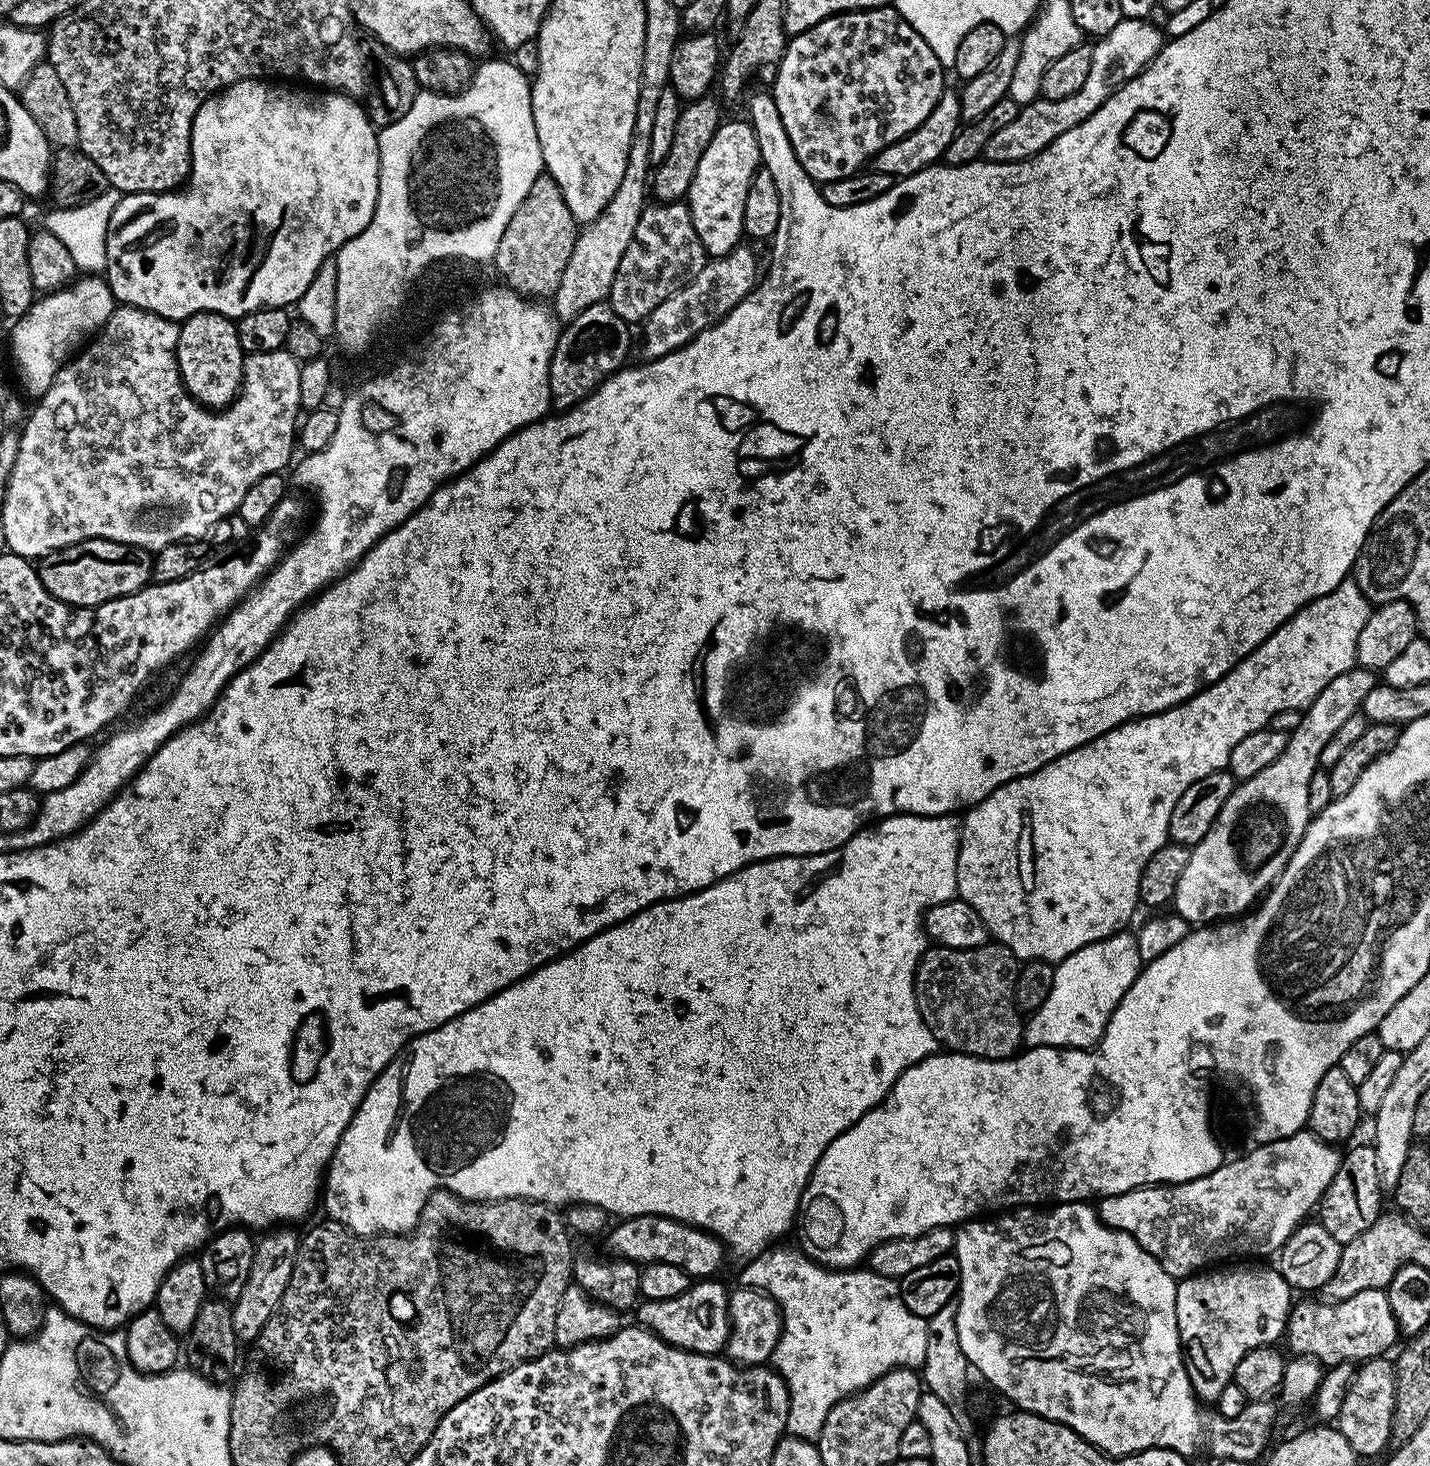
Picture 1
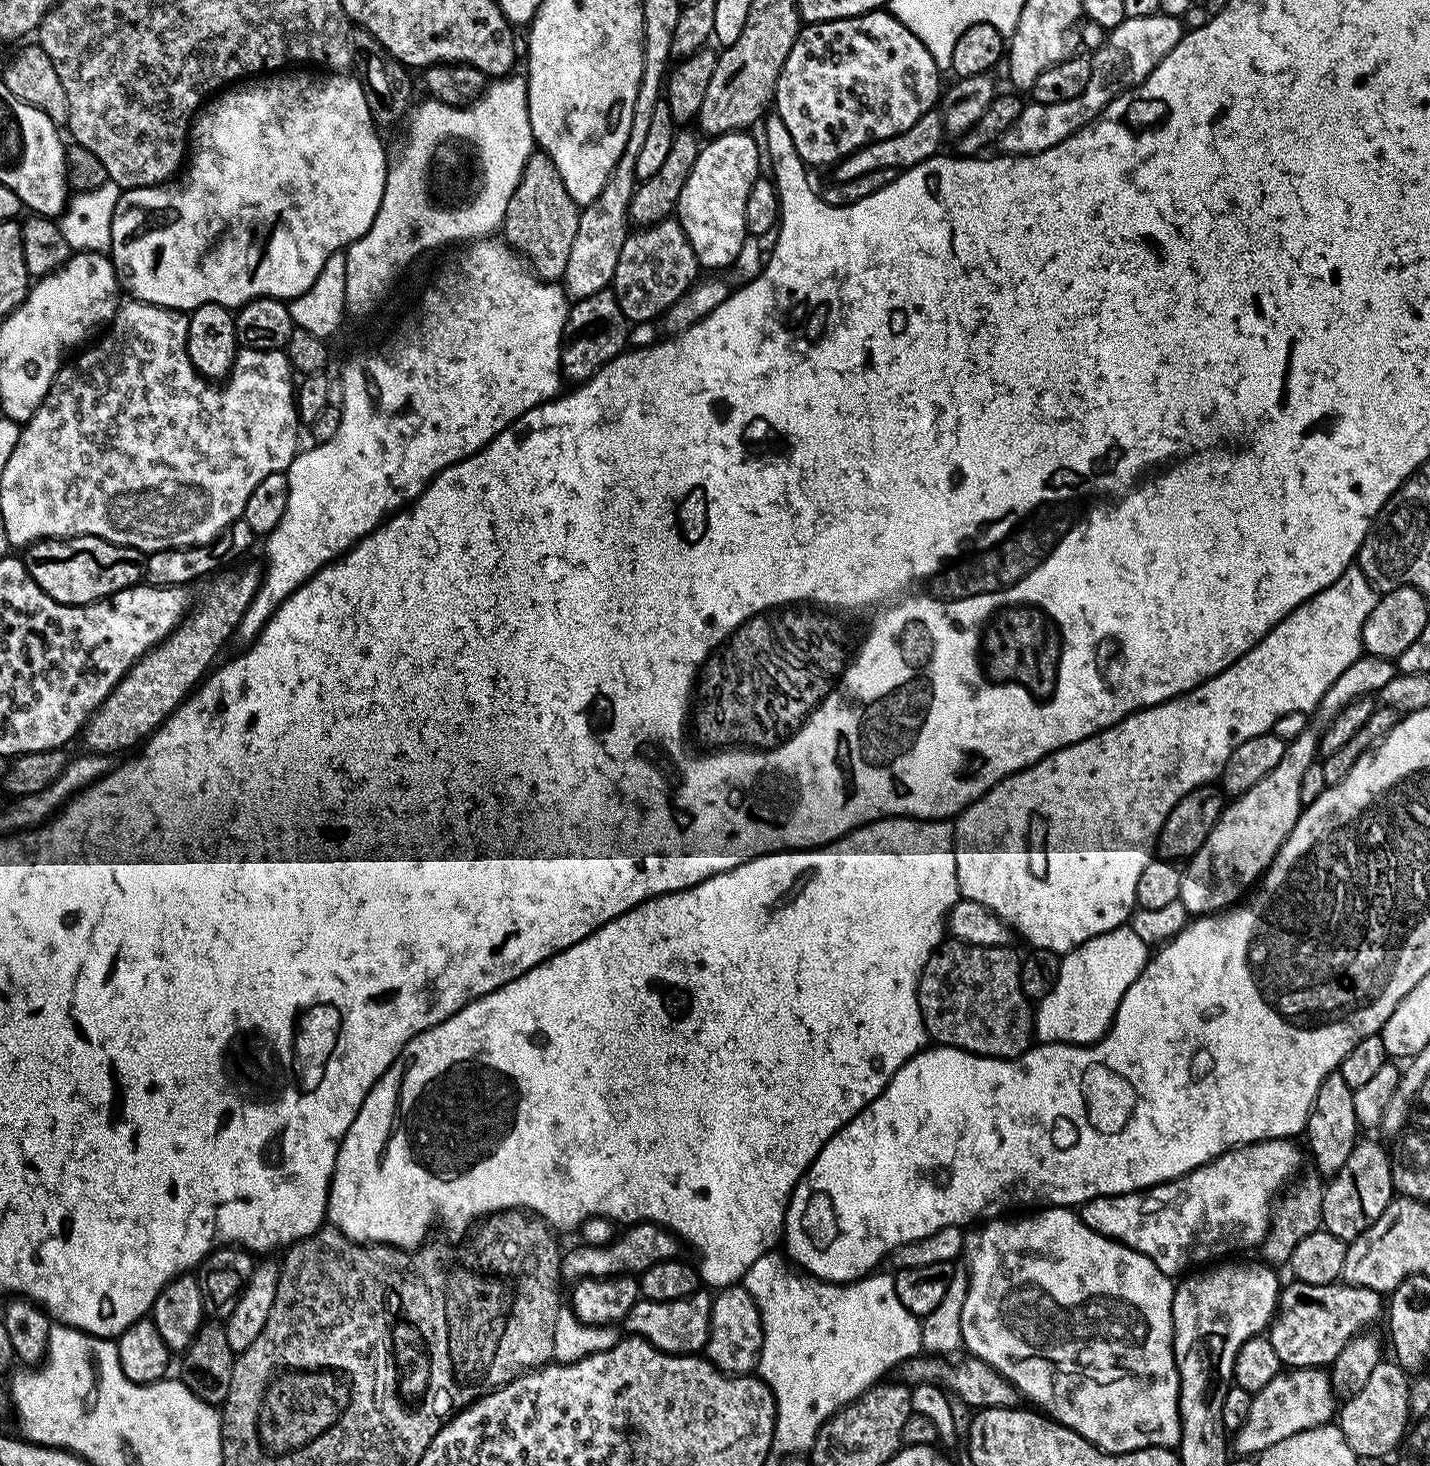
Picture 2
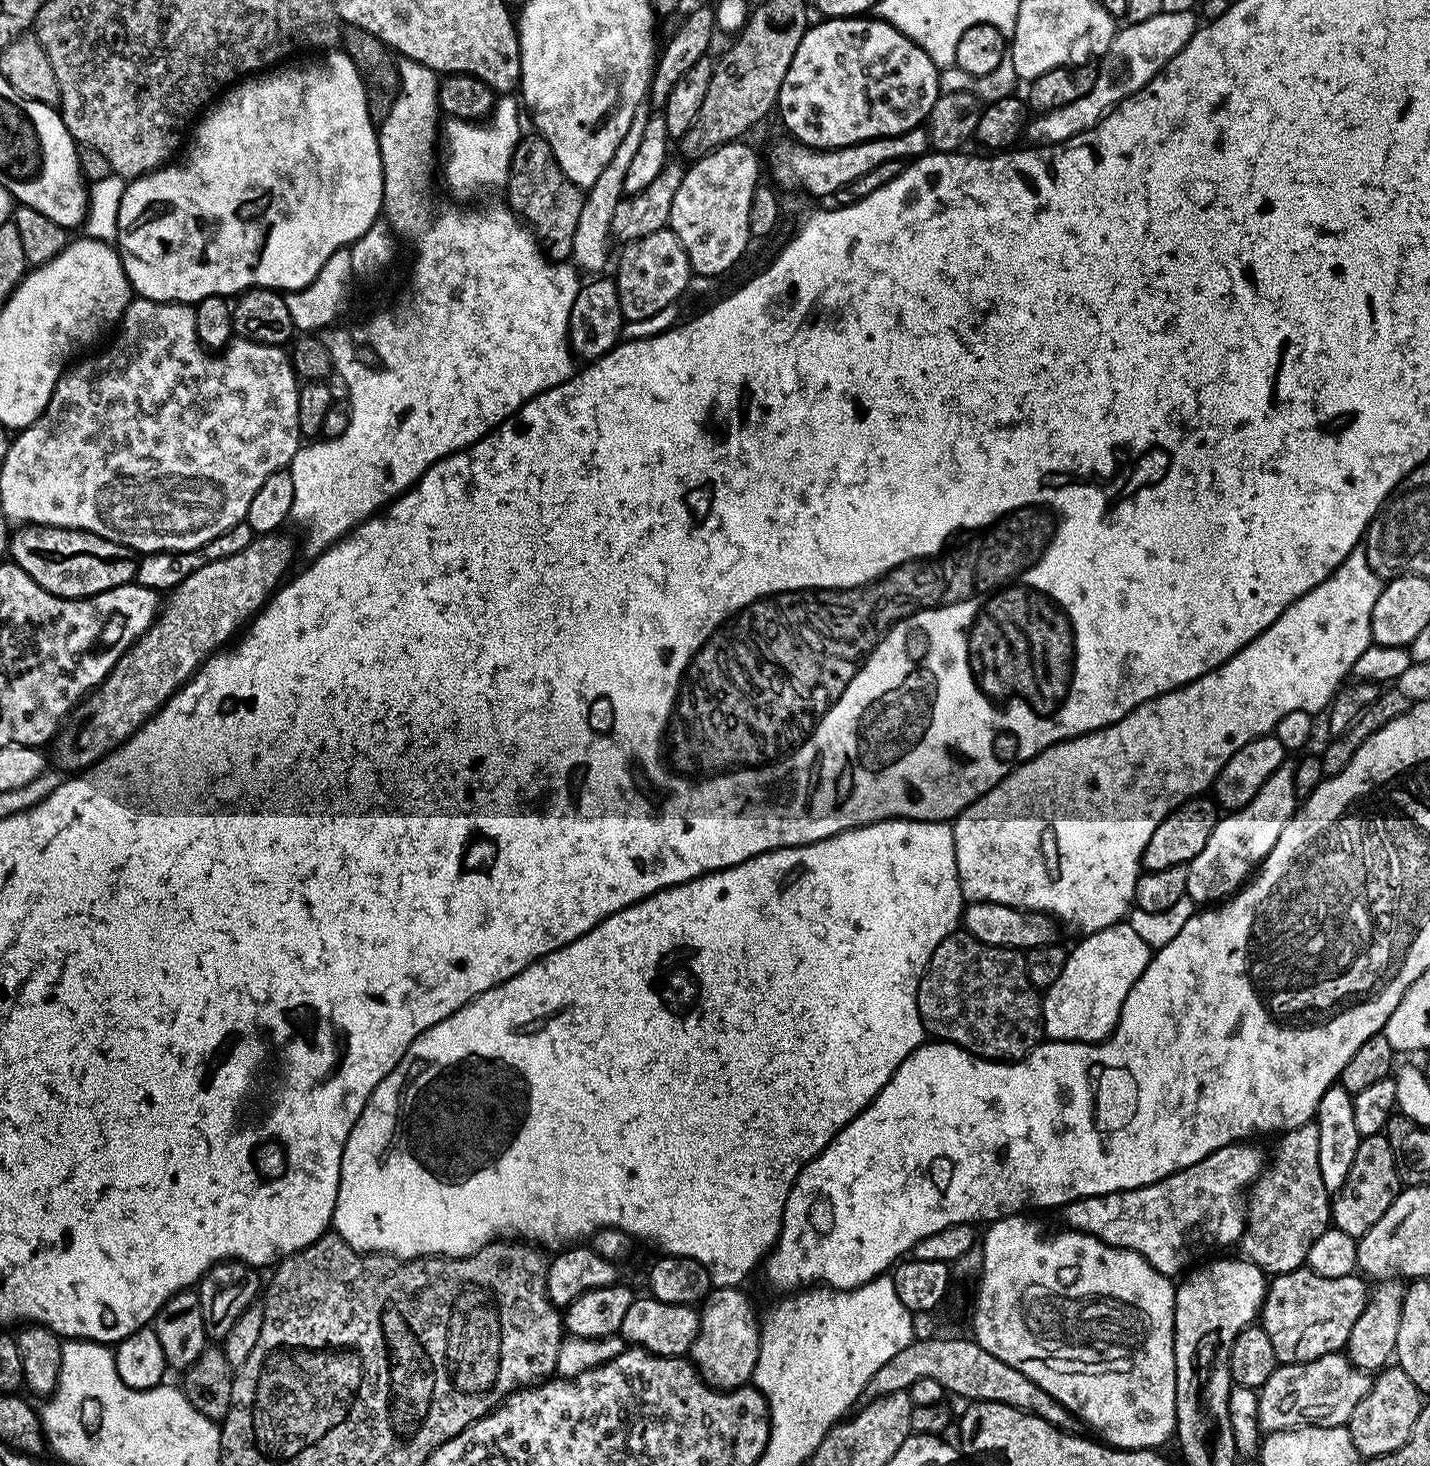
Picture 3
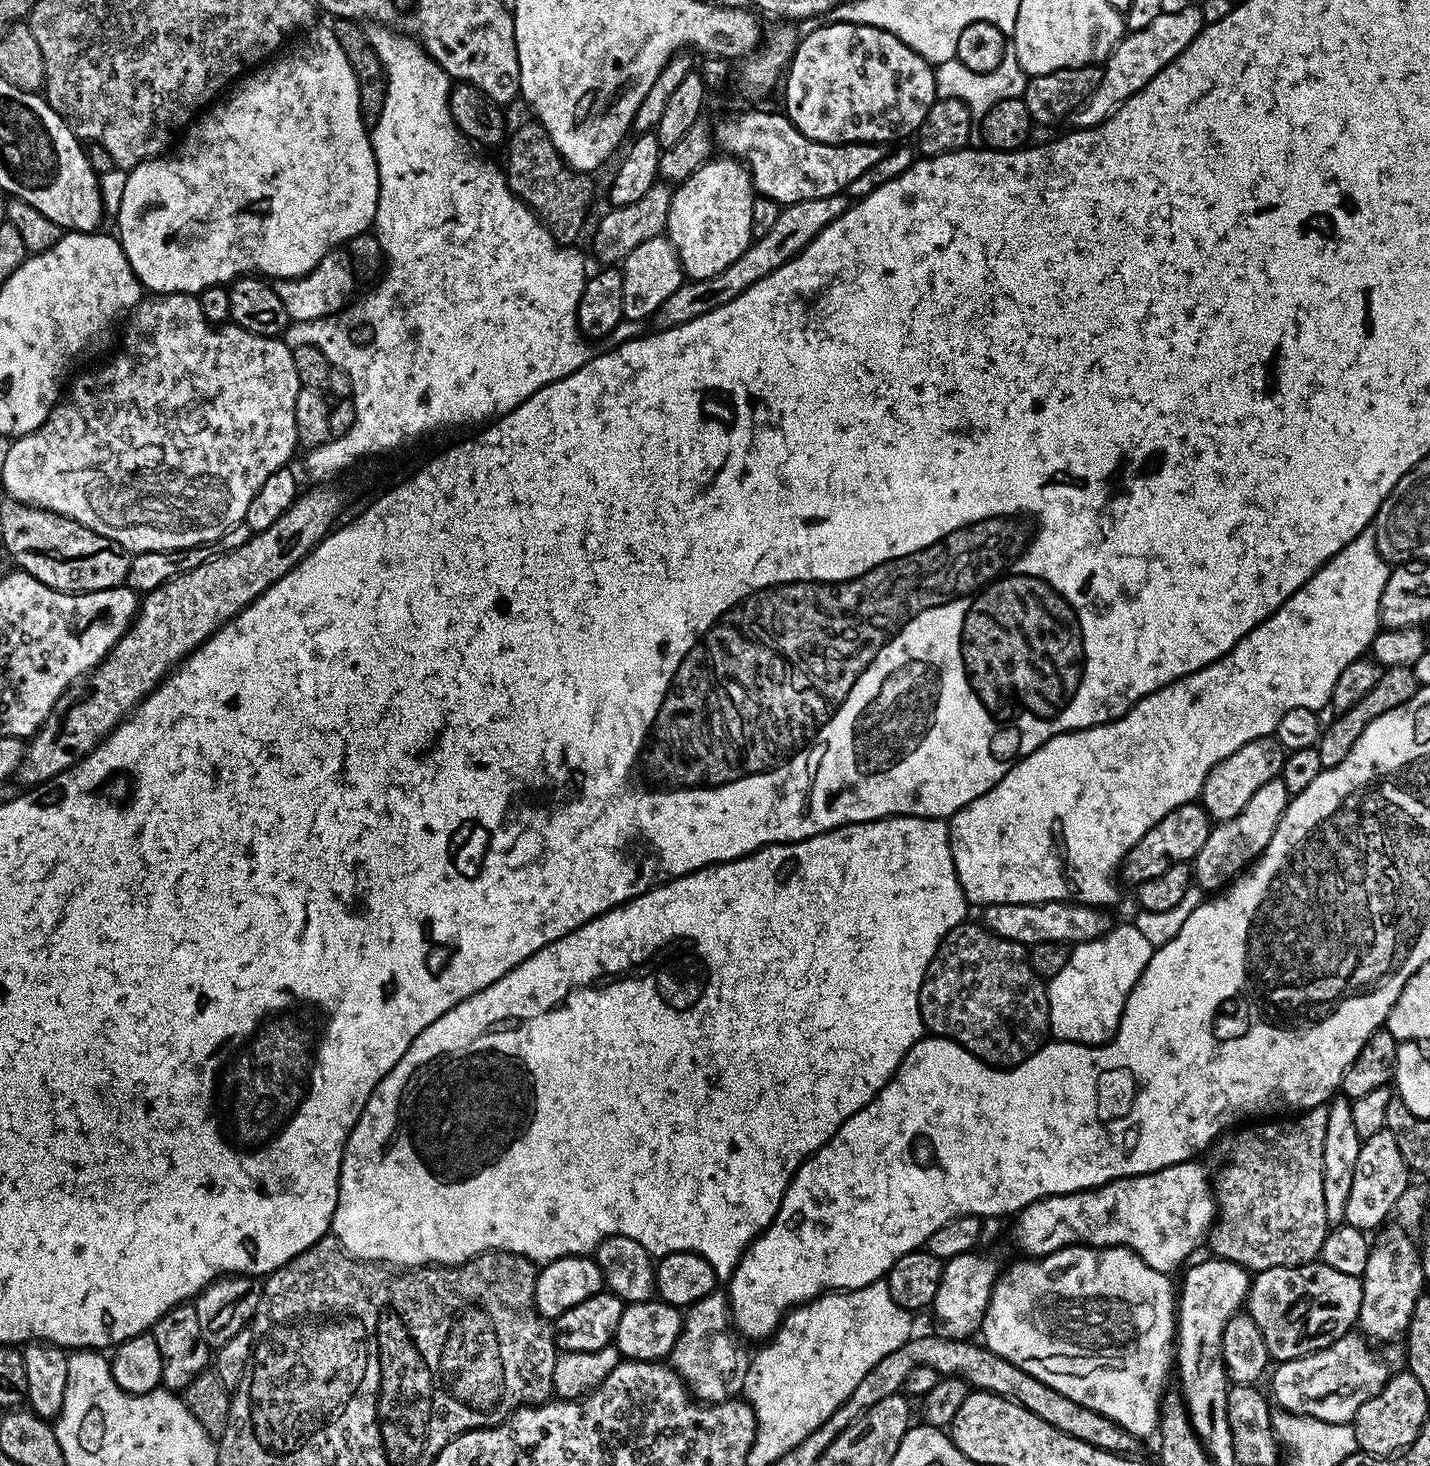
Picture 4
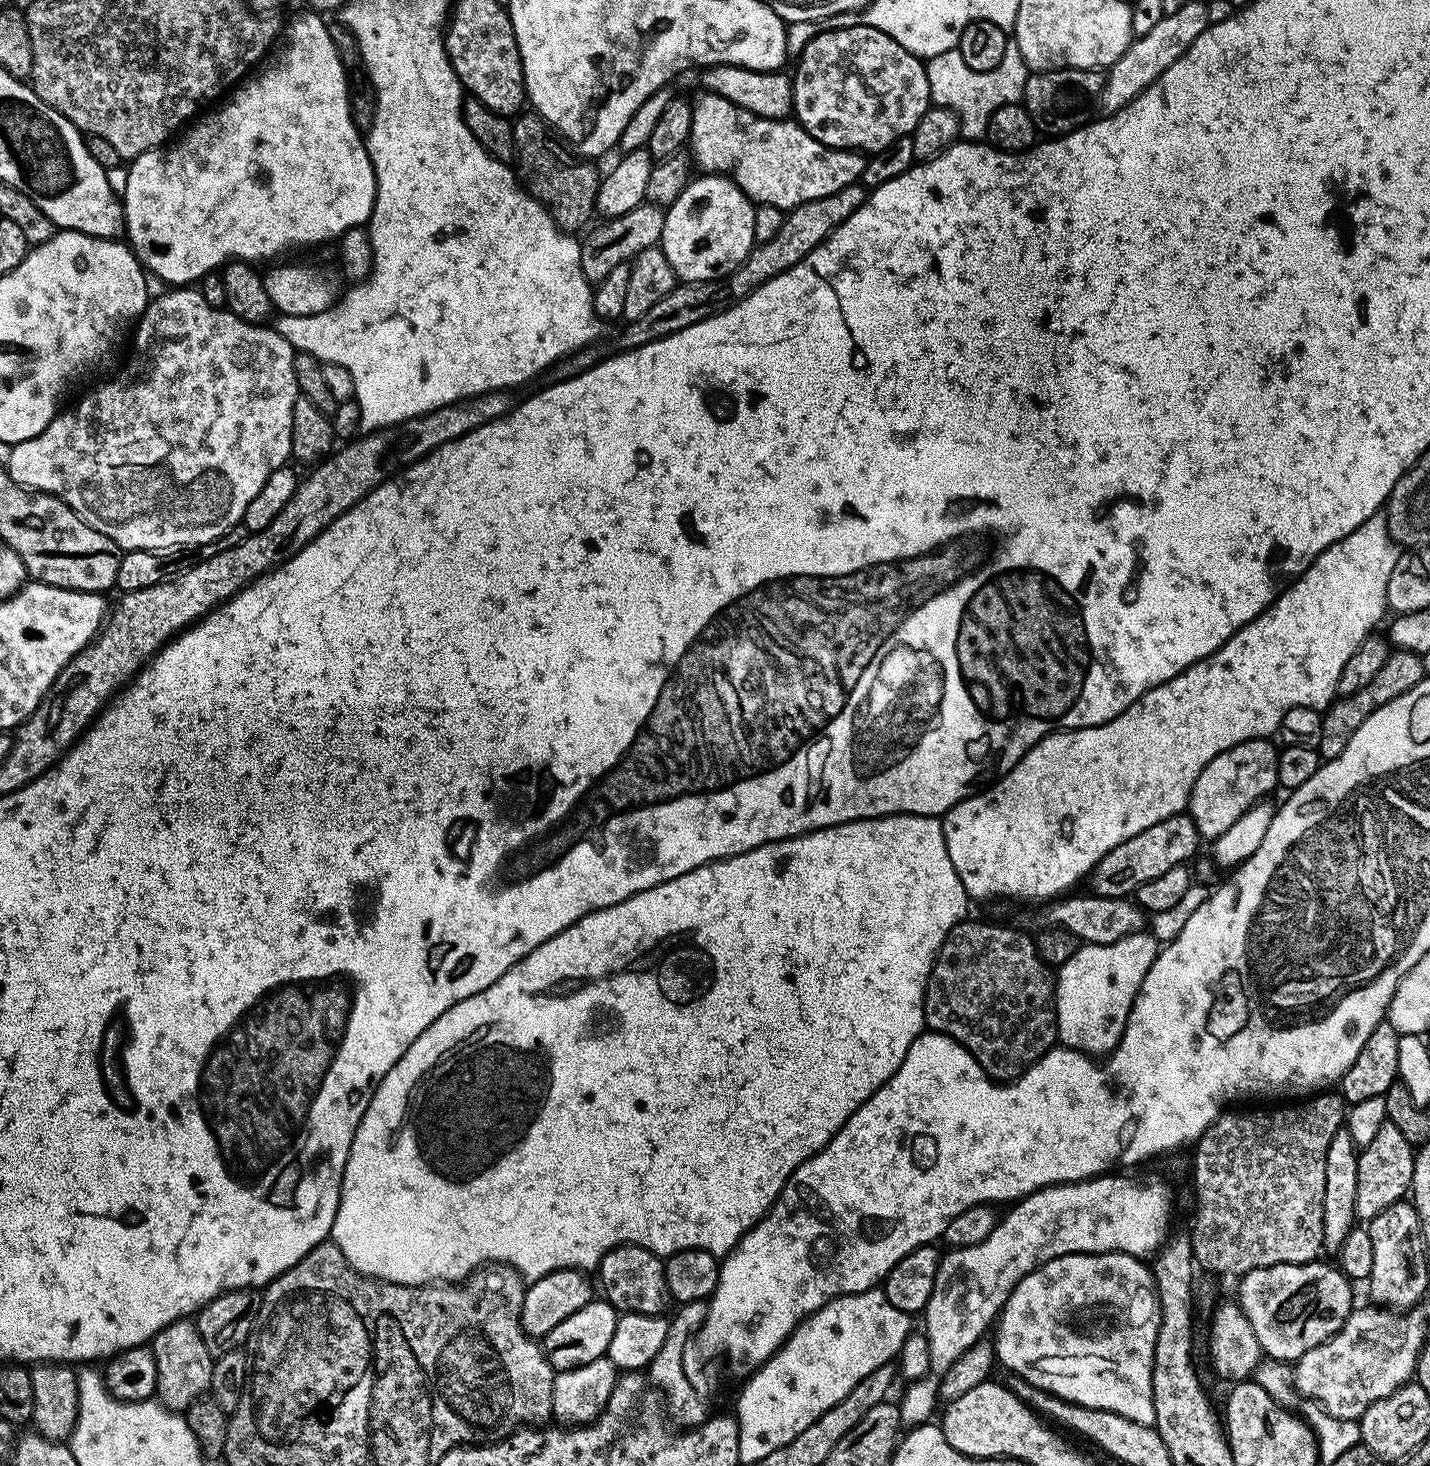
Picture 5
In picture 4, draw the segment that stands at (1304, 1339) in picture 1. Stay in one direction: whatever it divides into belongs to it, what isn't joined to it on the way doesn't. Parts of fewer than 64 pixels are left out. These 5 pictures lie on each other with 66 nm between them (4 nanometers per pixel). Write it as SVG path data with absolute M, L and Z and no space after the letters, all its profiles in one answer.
M1320 1260L1298 1267L1271 1267L1251 1277L1246 1312L1262 1330L1269 1357L1284 1363L1347 1335L1359 1321L1363 1293L1359 1277L1334 1270Z

